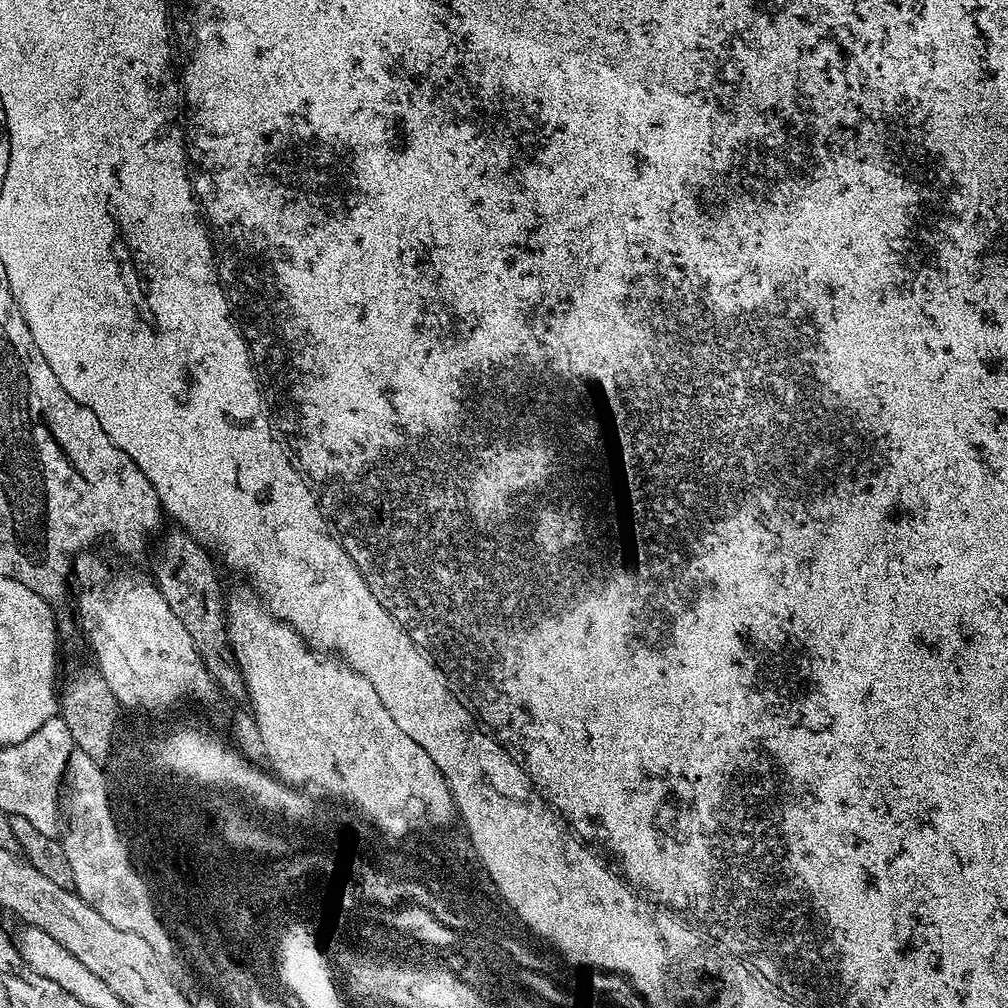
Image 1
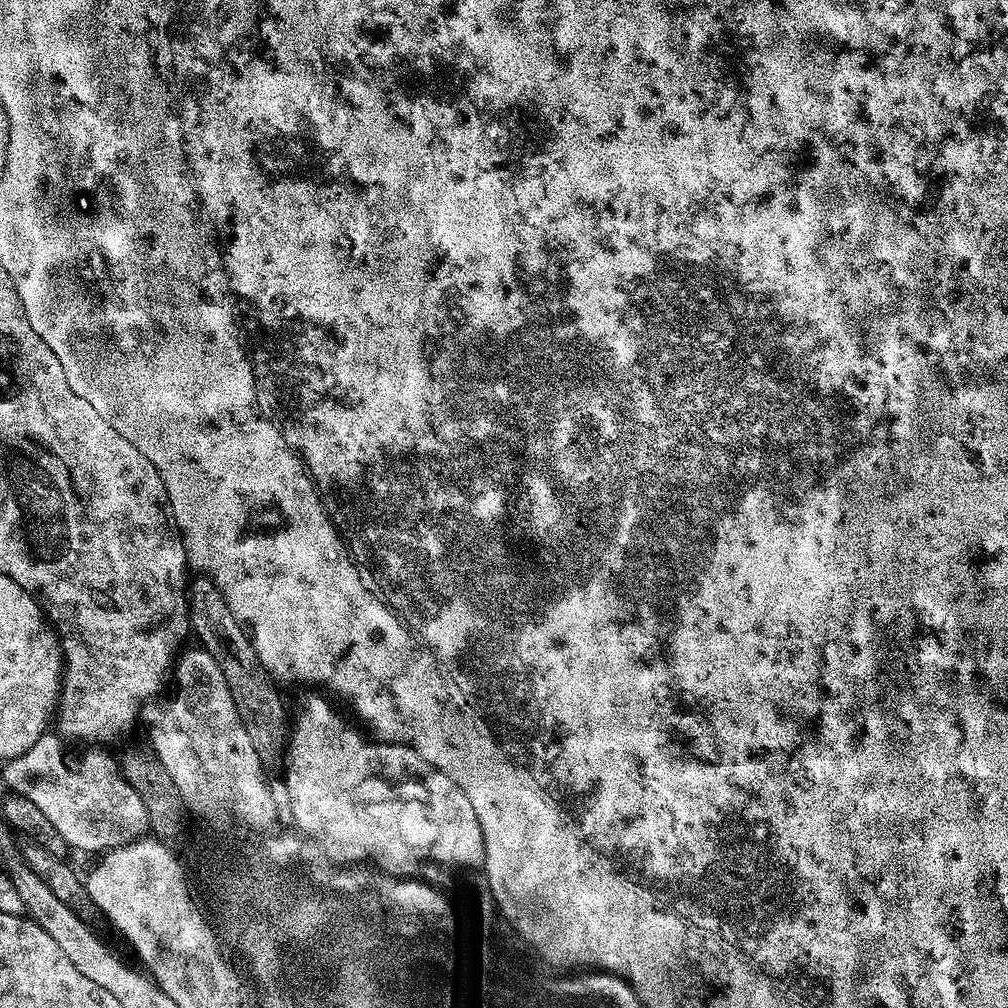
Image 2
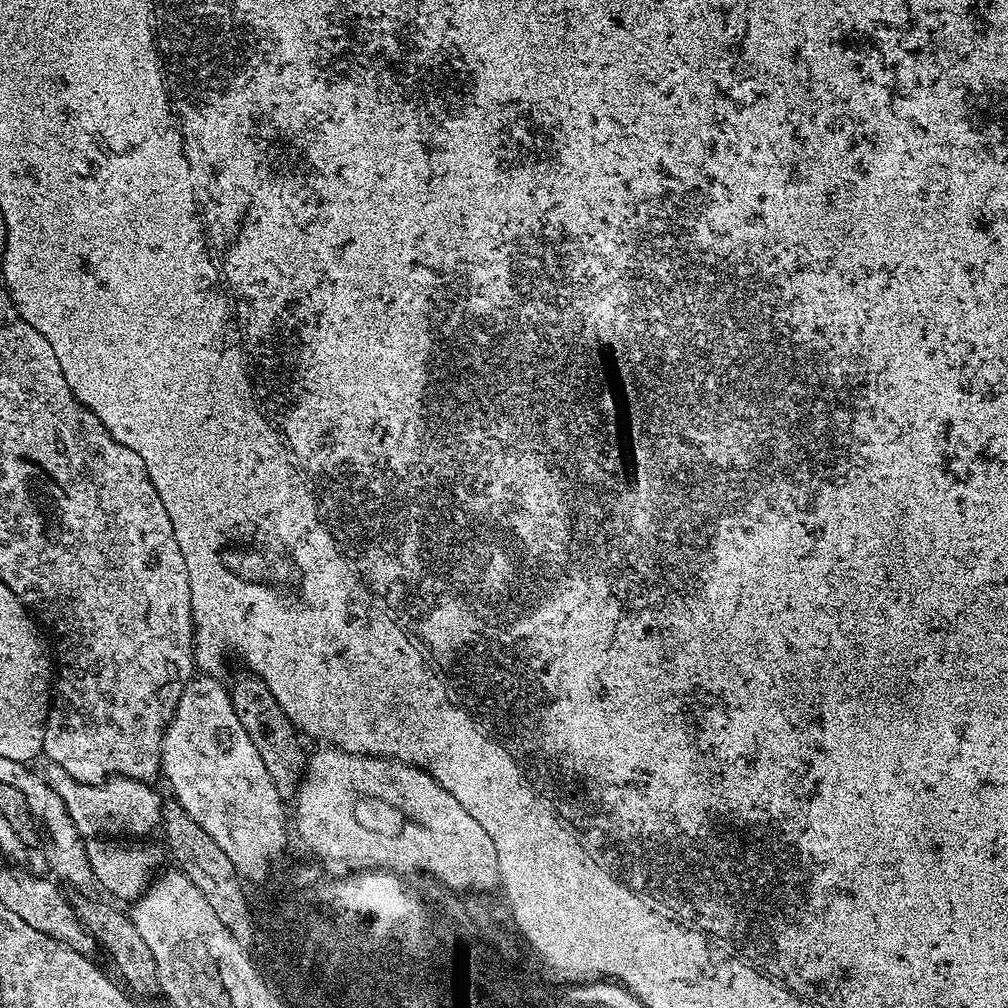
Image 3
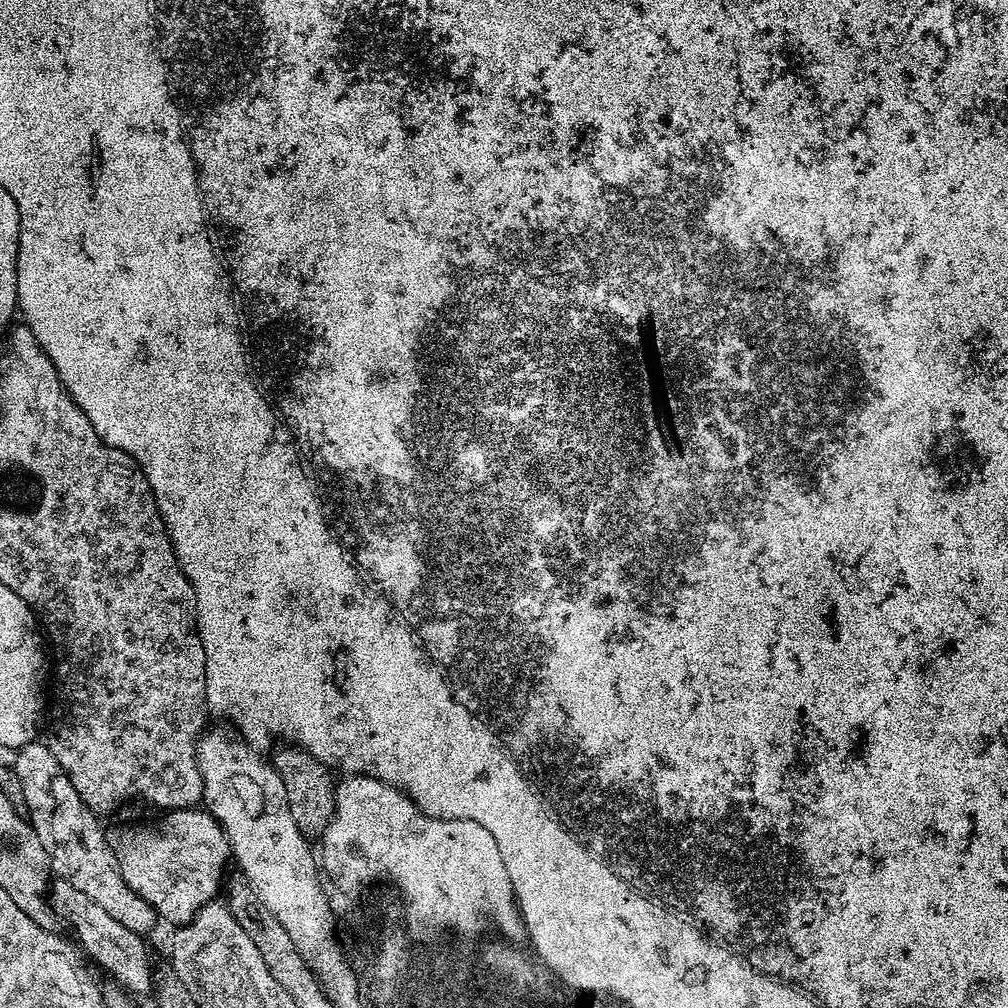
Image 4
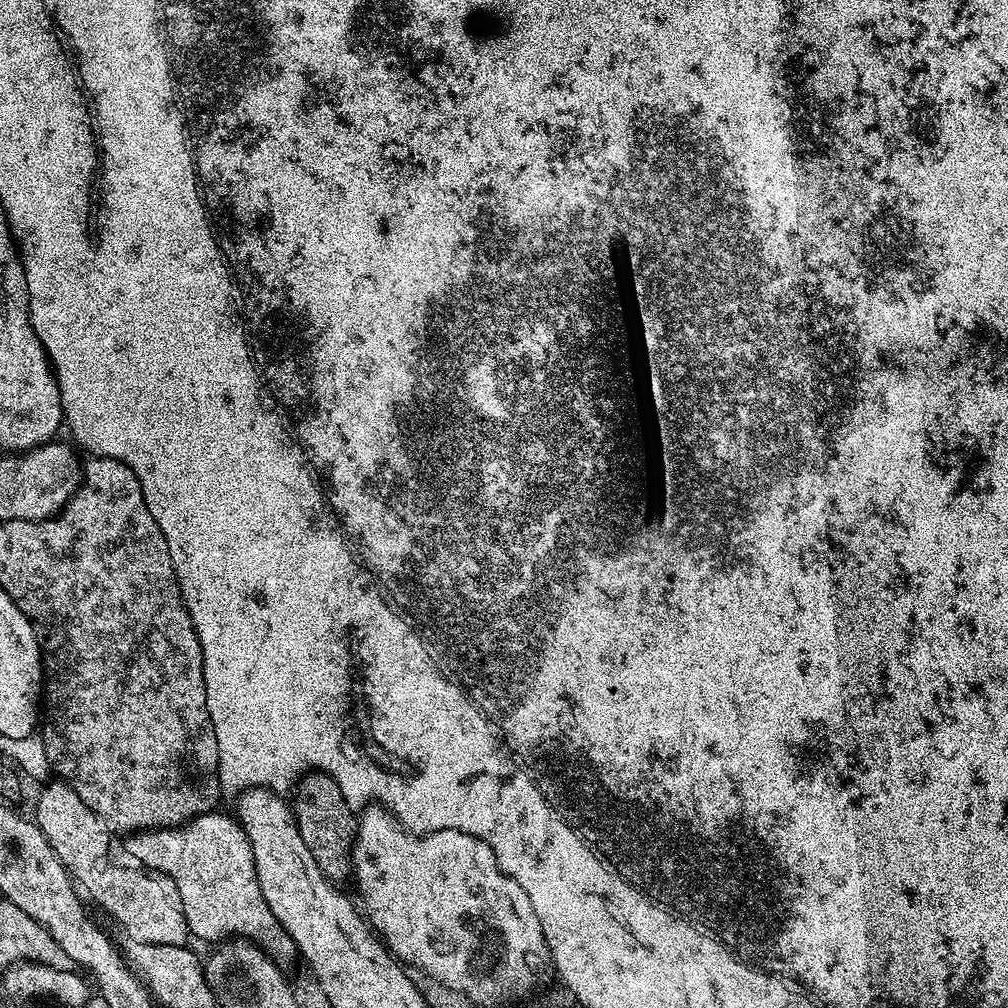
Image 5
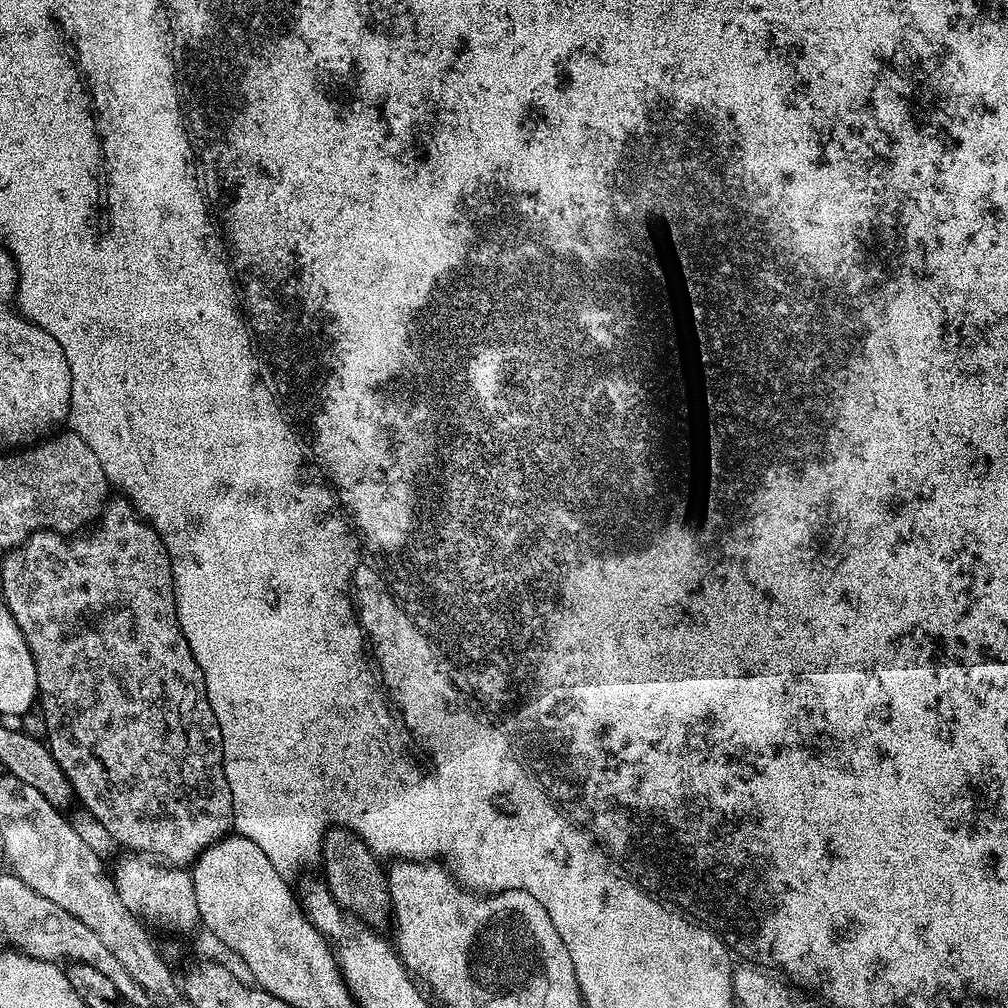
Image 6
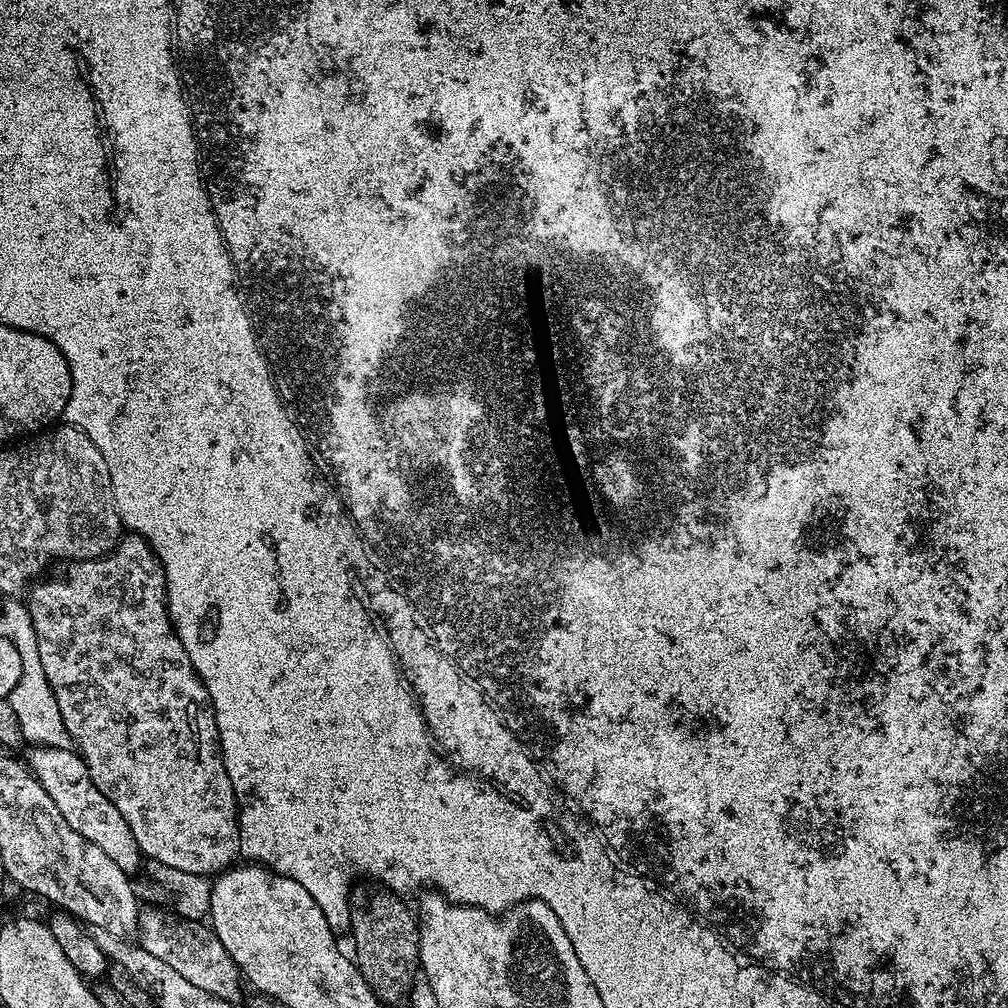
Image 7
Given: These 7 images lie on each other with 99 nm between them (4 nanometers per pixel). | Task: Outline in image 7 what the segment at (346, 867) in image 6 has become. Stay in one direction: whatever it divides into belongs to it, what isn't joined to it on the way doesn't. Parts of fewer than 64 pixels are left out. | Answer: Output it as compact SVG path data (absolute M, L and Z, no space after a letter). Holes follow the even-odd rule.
M357 883L348 893L348 909L352 919L350 937L356 943L356 967L376 996L395 999L403 992L405 984L414 981L420 963L420 940L413 932L412 925L414 912L400 901L403 899L397 893L379 883L360 883L364 884Z

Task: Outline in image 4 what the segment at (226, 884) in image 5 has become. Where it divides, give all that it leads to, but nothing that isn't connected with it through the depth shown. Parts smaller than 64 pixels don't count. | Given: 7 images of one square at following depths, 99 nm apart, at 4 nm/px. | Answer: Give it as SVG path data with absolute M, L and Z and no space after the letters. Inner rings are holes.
M174 808L163 813L161 820L128 828L120 836L120 844L115 845L119 870L126 886L140 895L146 903L155 908L157 917L169 920L175 926L183 926L192 917L217 899L220 879L224 876L224 863L233 855L224 828L206 810L195 808Z

